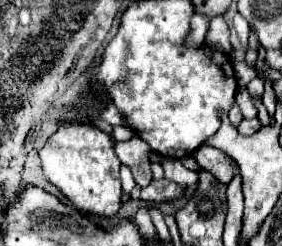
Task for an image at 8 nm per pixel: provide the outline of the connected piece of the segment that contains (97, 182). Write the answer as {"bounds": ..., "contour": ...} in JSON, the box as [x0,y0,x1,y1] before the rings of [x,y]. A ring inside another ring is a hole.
{"bounds":[39,123,123,217],"contour":[[[67,123],[59,127],[39,155],[43,161],[45,179],[53,183],[79,211],[99,217],[113,217],[119,211],[123,197],[119,179],[121,161],[115,155],[107,133],[99,131],[95,125]]]}

